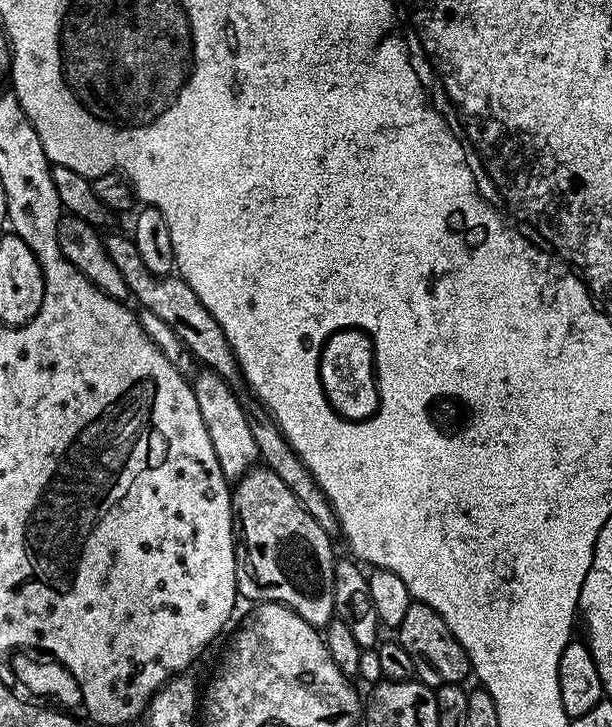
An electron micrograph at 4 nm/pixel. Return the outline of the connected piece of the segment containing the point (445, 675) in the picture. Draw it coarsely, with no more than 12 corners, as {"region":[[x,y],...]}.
{"region":[[411,600],[396,629],[415,677],[432,689],[471,673],[432,607]]}

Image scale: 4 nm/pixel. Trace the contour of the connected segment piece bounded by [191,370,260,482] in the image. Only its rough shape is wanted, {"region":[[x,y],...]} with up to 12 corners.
{"region":[[211,370],[191,385],[229,482],[260,451],[237,389]]}

